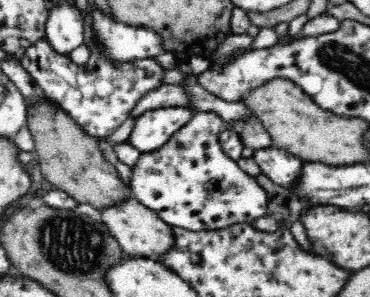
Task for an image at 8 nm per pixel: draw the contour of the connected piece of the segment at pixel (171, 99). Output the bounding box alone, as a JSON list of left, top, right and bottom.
[131,83,190,119]

